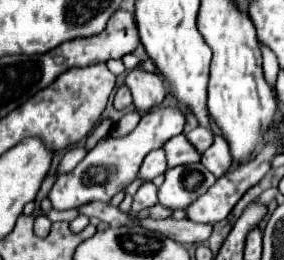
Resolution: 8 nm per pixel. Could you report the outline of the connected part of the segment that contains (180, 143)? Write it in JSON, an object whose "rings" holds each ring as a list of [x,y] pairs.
{"rings":[[[183,134],[171,138],[163,148],[167,152],[167,166],[169,168],[179,166],[179,164],[193,164],[193,162],[201,160],[201,152],[195,152],[193,144],[189,144],[189,140]]]}

